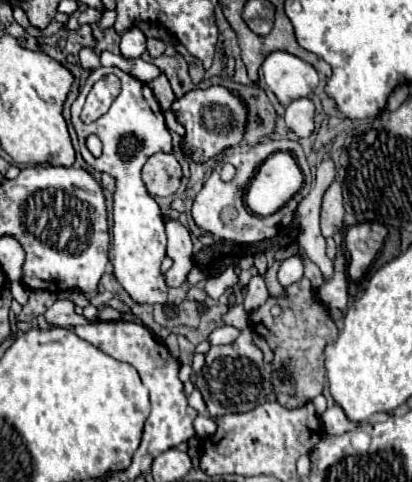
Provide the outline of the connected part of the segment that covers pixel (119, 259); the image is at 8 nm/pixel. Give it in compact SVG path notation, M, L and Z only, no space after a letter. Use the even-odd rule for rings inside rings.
M117 72L121 80L121 94L111 104L109 112L97 118L91 124L83 120L73 122L75 132L79 136L81 154L87 164L91 164L99 172L107 172L115 178L117 190L113 194L113 230L111 230L111 264L117 282L125 288L125 292L137 304L165 304L167 302L167 284L165 276L161 274L161 262L165 258L165 222L157 202L147 194L145 184L141 180L141 168L151 154L157 152L171 152L171 136L163 120L163 112L159 102L155 100L151 88L137 78ZM87 136L99 136L103 142L103 154L95 158L87 150Z

